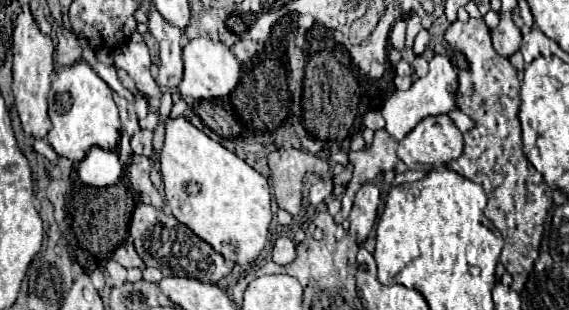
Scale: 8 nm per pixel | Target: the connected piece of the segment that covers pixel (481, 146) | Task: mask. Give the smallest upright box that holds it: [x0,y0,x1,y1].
[445,19,553,293]

